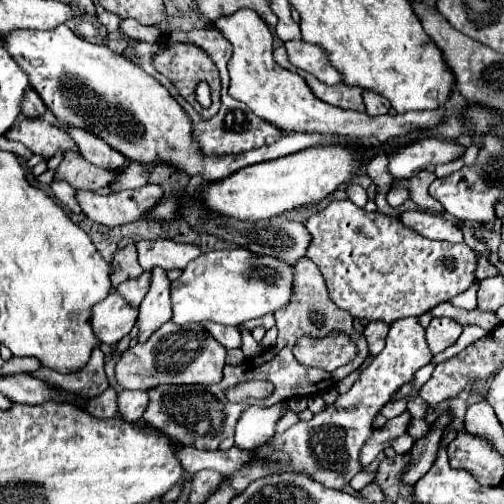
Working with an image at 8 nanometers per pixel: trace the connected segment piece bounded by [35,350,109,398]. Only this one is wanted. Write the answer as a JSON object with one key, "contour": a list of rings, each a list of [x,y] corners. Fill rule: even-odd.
{"contour":[[[95,350],[91,360],[89,360],[89,366],[85,366],[79,372],[59,374],[59,372],[49,370],[49,368],[39,368],[35,374],[43,374],[43,378],[47,378],[47,382],[59,382],[59,386],[63,386],[63,390],[67,390],[67,392],[95,398],[109,388],[103,366],[105,366],[103,352]]]}

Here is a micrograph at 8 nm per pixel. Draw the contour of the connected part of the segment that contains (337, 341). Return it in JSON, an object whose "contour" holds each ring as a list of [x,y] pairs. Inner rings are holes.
{"contour":[[[333,332],[323,340],[313,340],[309,336],[299,338],[293,354],[303,366],[317,366],[327,372],[333,372],[335,368],[351,362],[355,350],[355,344],[345,334]]]}

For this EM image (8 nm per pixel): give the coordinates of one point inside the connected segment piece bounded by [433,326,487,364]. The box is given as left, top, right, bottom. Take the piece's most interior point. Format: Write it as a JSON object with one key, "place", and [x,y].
{"place":[470,333]}

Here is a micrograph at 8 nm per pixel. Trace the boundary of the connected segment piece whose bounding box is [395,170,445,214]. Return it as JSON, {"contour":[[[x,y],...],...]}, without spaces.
{"contour":[[[421,170],[421,172],[415,174],[411,180],[397,180],[395,186],[407,188],[407,190],[411,192],[411,200],[413,200],[417,206],[421,206],[421,208],[425,208],[425,210],[429,210],[429,212],[443,214],[445,208],[439,206],[439,202],[429,194],[429,186],[431,186],[431,182],[433,182],[435,178],[437,178],[437,176],[435,176],[433,172]]]}

